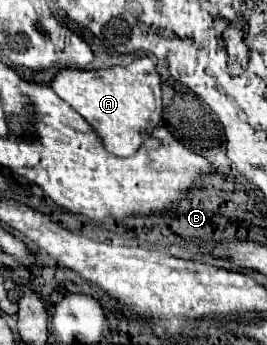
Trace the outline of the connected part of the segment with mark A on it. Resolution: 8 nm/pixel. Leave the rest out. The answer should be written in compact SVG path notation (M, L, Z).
M137 57L127 67L63 69L53 79L53 91L69 103L101 135L103 145L117 157L135 155L161 121L161 77L149 57Z

